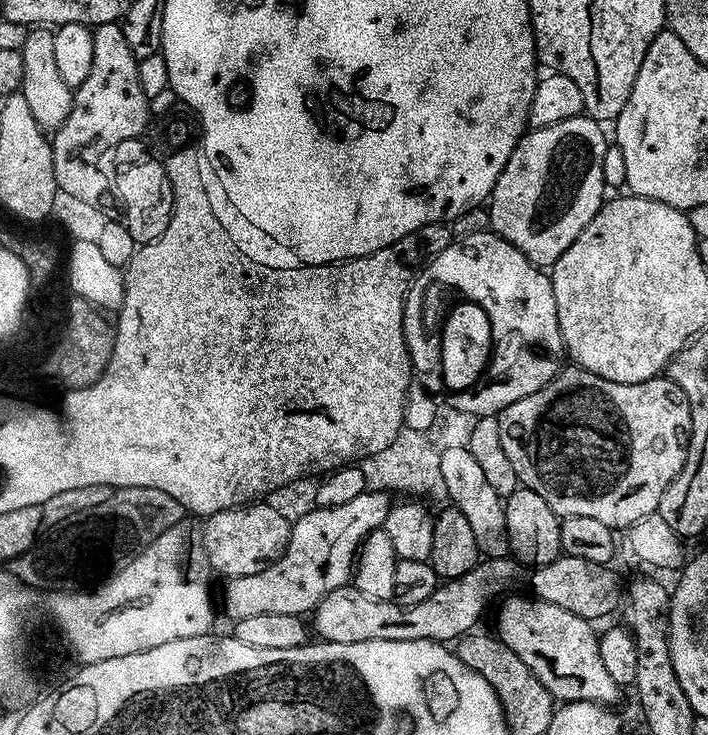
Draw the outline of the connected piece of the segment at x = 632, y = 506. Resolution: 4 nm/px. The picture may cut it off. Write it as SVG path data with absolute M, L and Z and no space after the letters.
M583 370L565 371L556 377L551 384L547 384L538 394L530 394L522 402L510 406L501 412L498 419L502 432L502 450L506 450L511 465L514 466L514 474L518 474L521 485L527 491L541 496L547 504L553 508L556 515L561 518L598 518L598 522L606 522L613 530L631 529L633 526L645 521L649 516L657 515L659 504L663 496L660 488L667 491L673 481L683 470L680 464L680 448L676 445L676 428L672 428L672 408L668 408L668 398L672 394L667 379L657 378L646 383L644 388L621 388L606 378L595 376L594 373Z

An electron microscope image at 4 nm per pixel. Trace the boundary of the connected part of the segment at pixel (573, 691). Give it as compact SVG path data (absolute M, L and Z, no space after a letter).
M504 606L501 607L498 616L500 617L499 637L513 652L520 653L521 661L528 658L532 652L544 650L544 660L530 662L529 669L546 686L547 692L555 701L565 704L592 700L606 706L614 704L612 702L618 696L618 686L606 666L607 661L600 649L598 636L590 636L586 632L580 634L580 630L572 630L568 634L558 630L558 632L550 632L548 635L537 635L538 629L532 628L530 612L521 616L510 614Z

